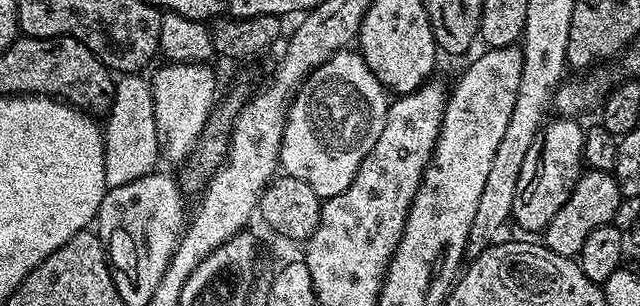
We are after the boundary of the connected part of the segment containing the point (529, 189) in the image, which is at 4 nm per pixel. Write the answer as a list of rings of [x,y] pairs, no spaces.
[[[554,118],[555,120],[548,119],[543,127],[539,129],[537,138],[533,138],[533,146],[529,146],[529,154],[525,154],[525,163],[521,165],[521,178],[517,178],[517,194],[513,198],[513,210],[511,211],[511,220],[519,228],[524,228],[527,232],[535,232],[535,234],[542,233],[543,229],[549,226],[549,222],[553,222],[553,218],[557,214],[557,210],[561,210],[561,206],[565,206],[565,202],[569,198],[569,194],[573,194],[575,184],[578,182],[579,177],[585,171],[583,162],[583,134],[585,131],[584,125],[579,125],[580,122],[575,118]]]

